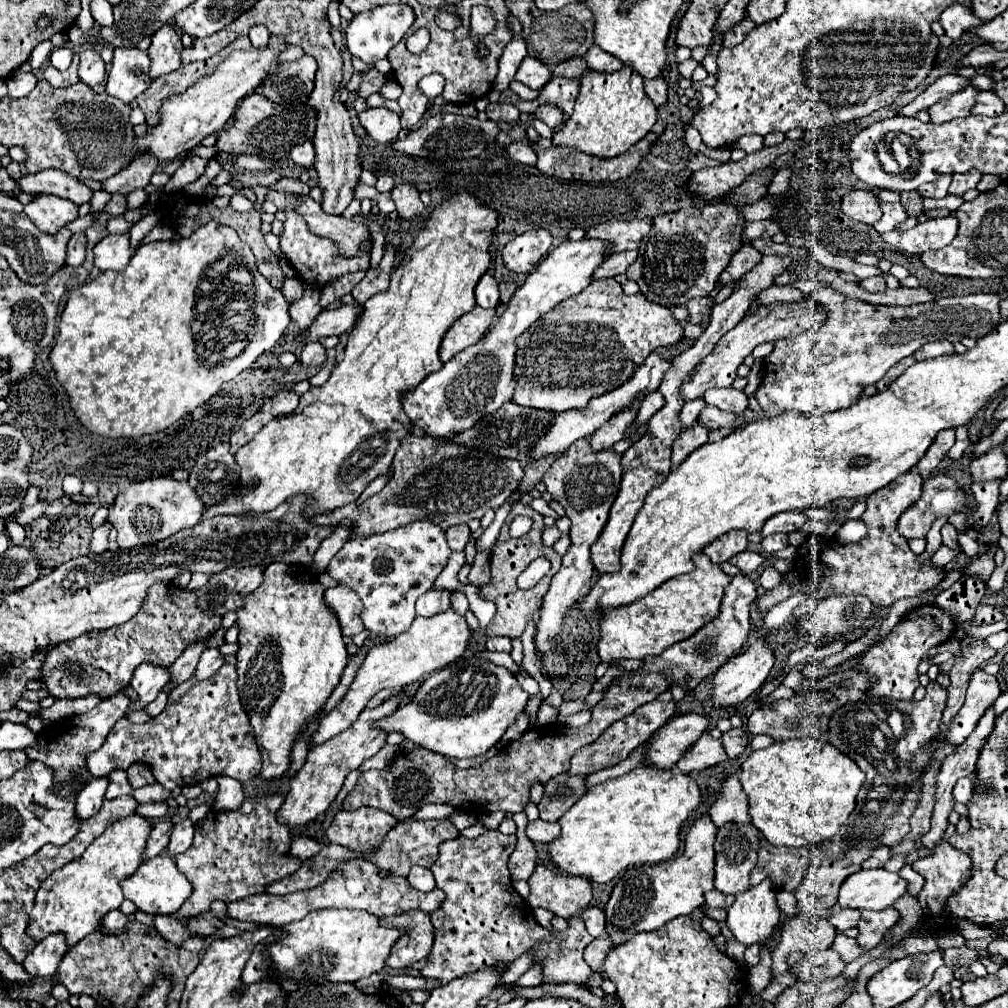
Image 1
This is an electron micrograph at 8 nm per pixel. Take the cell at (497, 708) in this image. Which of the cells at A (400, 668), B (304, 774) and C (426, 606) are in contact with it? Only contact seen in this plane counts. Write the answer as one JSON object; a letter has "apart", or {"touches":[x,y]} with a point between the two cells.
{"A":{"touches":[445,667]},"B":{"touches":[384,718]},"C":"apart"}

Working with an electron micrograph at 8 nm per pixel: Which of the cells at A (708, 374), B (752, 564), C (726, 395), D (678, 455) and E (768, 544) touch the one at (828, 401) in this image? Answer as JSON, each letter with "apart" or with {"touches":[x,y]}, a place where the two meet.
{"A":{"touches":[809,329]},"B":"apart","C":{"touches":[726,410]},"D":{"touches":[703,425]},"E":"apart"}

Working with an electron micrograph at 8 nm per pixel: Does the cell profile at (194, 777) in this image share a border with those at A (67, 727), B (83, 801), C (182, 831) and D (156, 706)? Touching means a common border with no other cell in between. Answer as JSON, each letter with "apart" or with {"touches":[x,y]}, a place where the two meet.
{"A":{"touches":[99,748]},"B":{"touches":[100,775]},"C":"apart","D":{"touches":[159,713]}}

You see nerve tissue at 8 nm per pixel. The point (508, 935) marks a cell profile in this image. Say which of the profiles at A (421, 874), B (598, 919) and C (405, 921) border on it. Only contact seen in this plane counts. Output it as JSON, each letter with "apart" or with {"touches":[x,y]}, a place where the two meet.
{"A":{"touches":[433,877]},"B":{"touches":[585,927]},"C":{"touches":[433,934]}}

